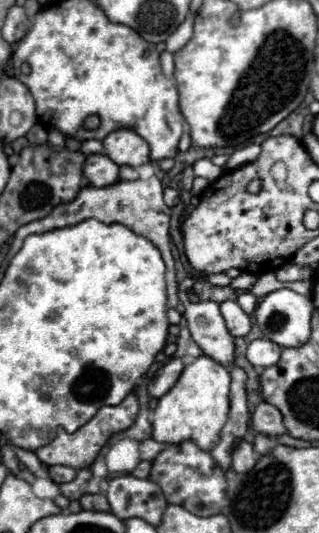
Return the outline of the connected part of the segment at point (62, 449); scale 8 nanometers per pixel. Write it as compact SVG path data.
M130 393L120 405L114 407L102 407L86 425L82 425L76 433L66 433L64 429L58 429L58 435L54 441L50 441L48 445L40 447L36 451L38 459L46 465L68 465L72 469L84 469L90 467L96 459L96 455L100 453L100 449L108 443L108 439L120 431L126 431L128 427L132 427L132 423L136 421L138 415L138 399L134 393Z

